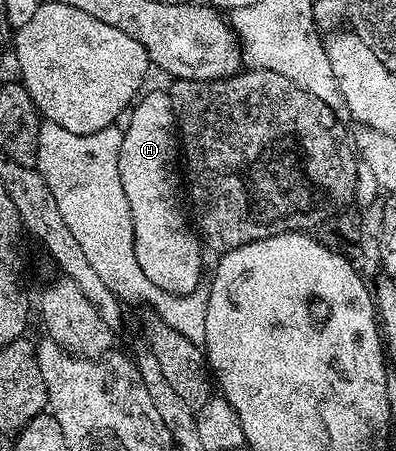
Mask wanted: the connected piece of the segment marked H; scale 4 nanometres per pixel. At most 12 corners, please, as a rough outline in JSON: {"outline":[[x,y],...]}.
{"outline":[[170,94],[138,96],[122,128],[121,189],[137,265],[196,294],[204,248],[179,196]]}

